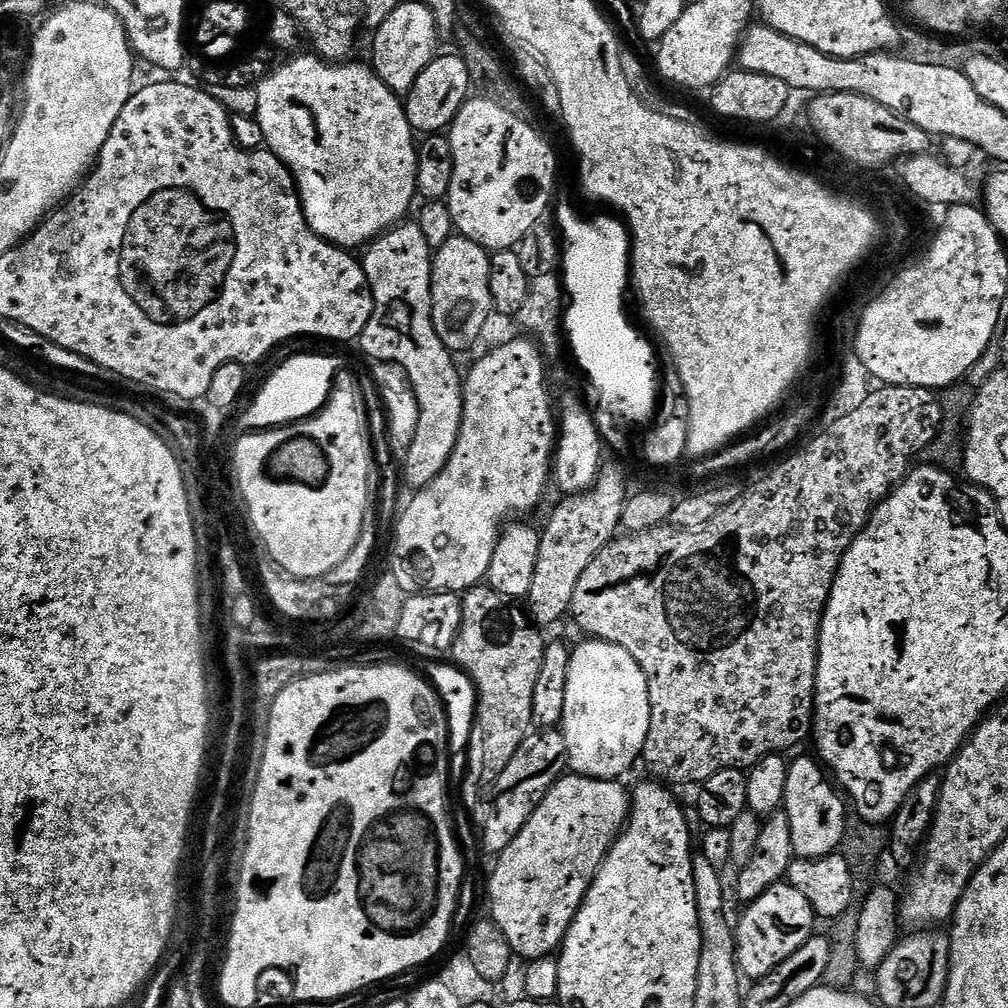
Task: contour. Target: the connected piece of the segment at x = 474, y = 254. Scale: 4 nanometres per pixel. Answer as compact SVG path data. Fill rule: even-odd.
M454 234L433 255L432 321L435 333L453 354L470 350L475 345L486 318L493 311L489 284L490 259L487 249L459 234Z

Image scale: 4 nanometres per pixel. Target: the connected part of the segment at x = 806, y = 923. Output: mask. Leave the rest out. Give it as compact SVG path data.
M787 882L775 884L745 908L748 909L741 914L740 921L734 924L736 967L752 982L768 976L774 966L784 964L786 958L790 958L790 954L794 954L794 950L798 950L817 931L818 918L810 902L806 902L803 894Z

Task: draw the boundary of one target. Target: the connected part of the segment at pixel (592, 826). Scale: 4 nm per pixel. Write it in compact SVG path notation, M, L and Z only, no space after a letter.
M575 774L561 776L557 780L556 785L544 795L542 802L534 810L534 814L530 814L530 822L526 822L526 826L522 826L518 838L514 838L514 842L510 842L510 846L506 846L506 850L495 857L496 865L493 866L492 877L488 880L488 904L492 907L490 919L501 928L502 934L506 936L509 946L512 947L513 953L517 957L525 956L525 961L528 962L544 957L551 957L559 949L560 945L564 943L566 934L576 917L576 912L580 909L582 902L586 898L588 887L591 886L592 880L596 877L596 871L599 870L600 863L604 861L616 837L624 831L624 826L628 822L630 792L629 789L624 789L620 783L619 779L595 780L589 776L577 776Z

